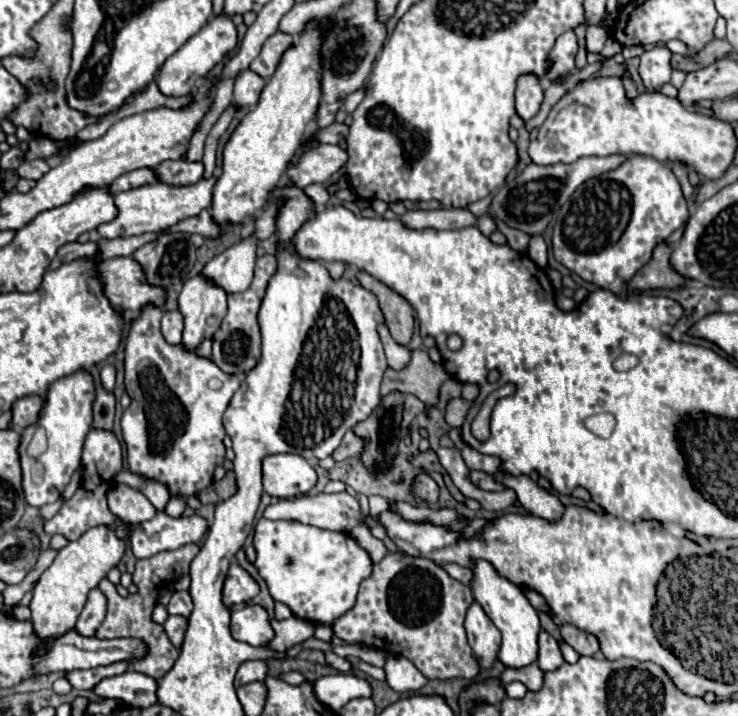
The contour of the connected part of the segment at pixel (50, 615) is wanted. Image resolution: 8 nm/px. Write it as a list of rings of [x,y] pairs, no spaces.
[[[93,527],[89,529],[83,537],[77,541],[67,543],[51,563],[51,567],[39,577],[35,589],[33,589],[33,599],[31,599],[31,623],[33,631],[39,637],[41,643],[53,641],[67,631],[71,631],[77,623],[77,617],[81,615],[87,593],[99,585],[103,577],[107,577],[107,571],[117,565],[125,553],[127,543],[117,539],[115,533],[107,527]]]

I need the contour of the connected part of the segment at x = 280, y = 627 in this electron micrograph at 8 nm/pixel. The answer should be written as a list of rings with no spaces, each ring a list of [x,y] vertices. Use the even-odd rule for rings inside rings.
[[[291,617],[287,621],[277,621],[271,619],[271,627],[273,627],[273,641],[269,641],[269,649],[273,651],[287,651],[289,647],[293,647],[295,643],[301,643],[305,639],[309,639],[315,631],[315,627],[299,617]]]

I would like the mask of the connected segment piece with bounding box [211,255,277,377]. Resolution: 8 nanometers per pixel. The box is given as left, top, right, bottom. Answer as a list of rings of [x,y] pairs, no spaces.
[[[273,255],[259,257],[255,263],[255,279],[253,279],[251,287],[243,293],[227,297],[227,315],[223,317],[219,329],[213,335],[213,353],[211,353],[211,361],[223,373],[243,377],[245,373],[249,373],[257,365],[257,361],[261,357],[261,333],[259,333],[257,311],[259,311],[259,305],[265,297],[267,283],[275,275],[275,269],[277,269],[277,259]]]

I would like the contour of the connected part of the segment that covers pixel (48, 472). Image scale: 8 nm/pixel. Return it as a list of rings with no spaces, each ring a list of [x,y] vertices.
[[[79,369],[77,373],[57,379],[55,383],[49,385],[43,409],[39,413],[39,419],[41,419],[39,425],[43,425],[47,431],[47,441],[49,441],[47,451],[39,459],[29,459],[25,455],[25,447],[29,445],[35,433],[35,425],[27,427],[21,433],[19,461],[21,461],[21,471],[23,471],[23,493],[25,493],[27,505],[43,507],[47,503],[57,501],[61,491],[71,481],[71,475],[79,469],[85,433],[89,433],[91,423],[93,423],[93,393],[95,393],[95,381],[93,381],[93,375],[85,369]]]

